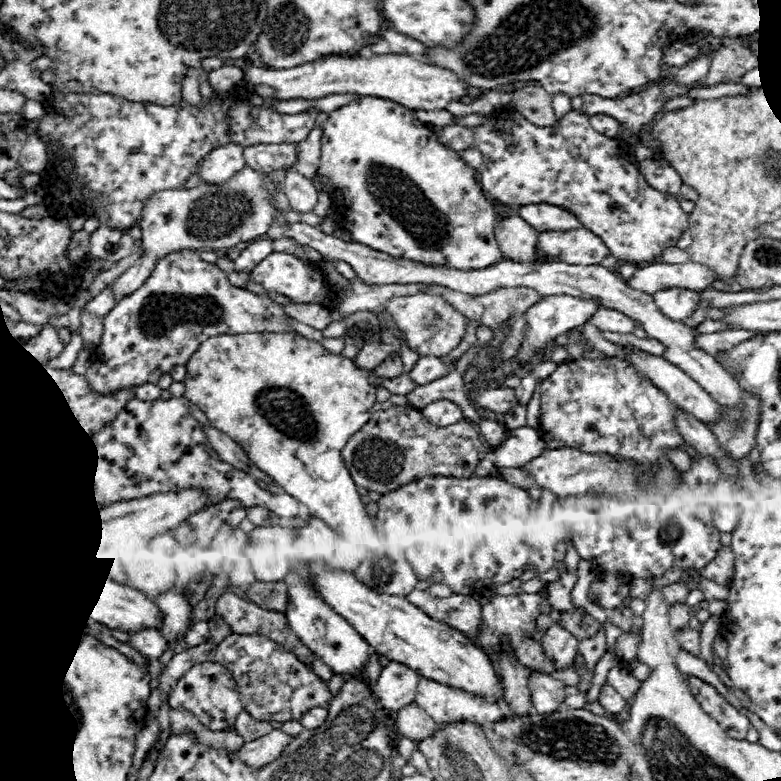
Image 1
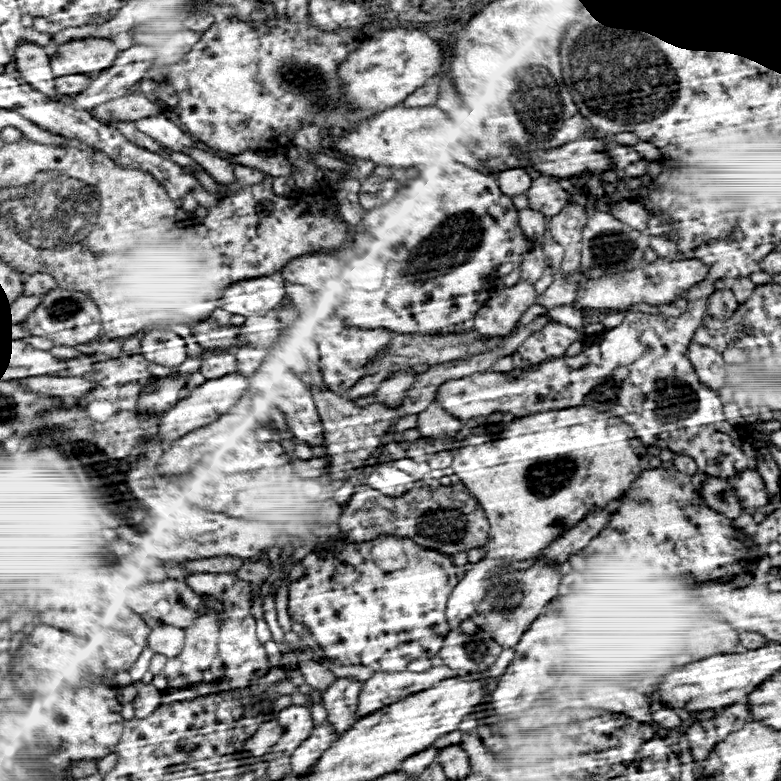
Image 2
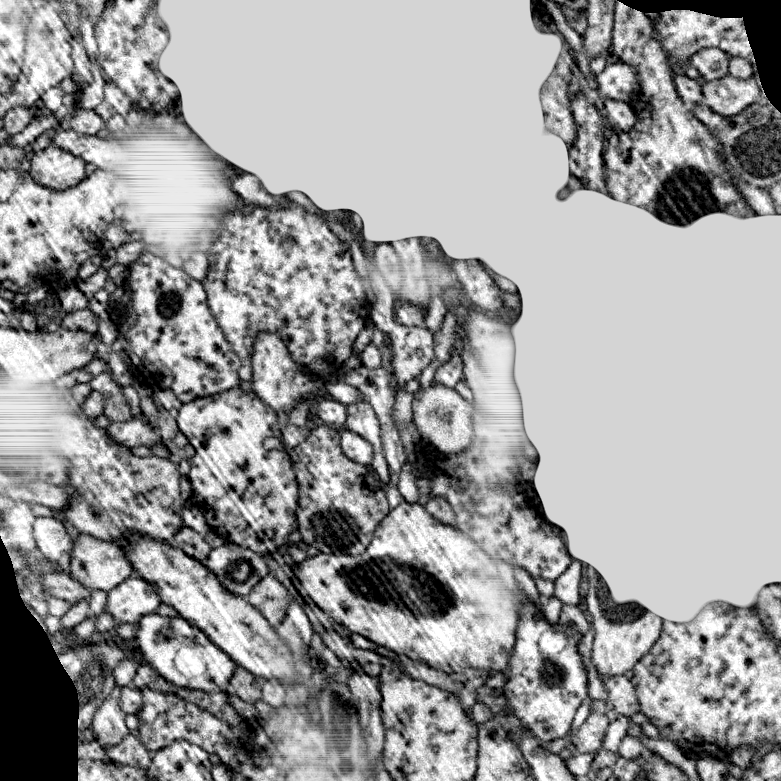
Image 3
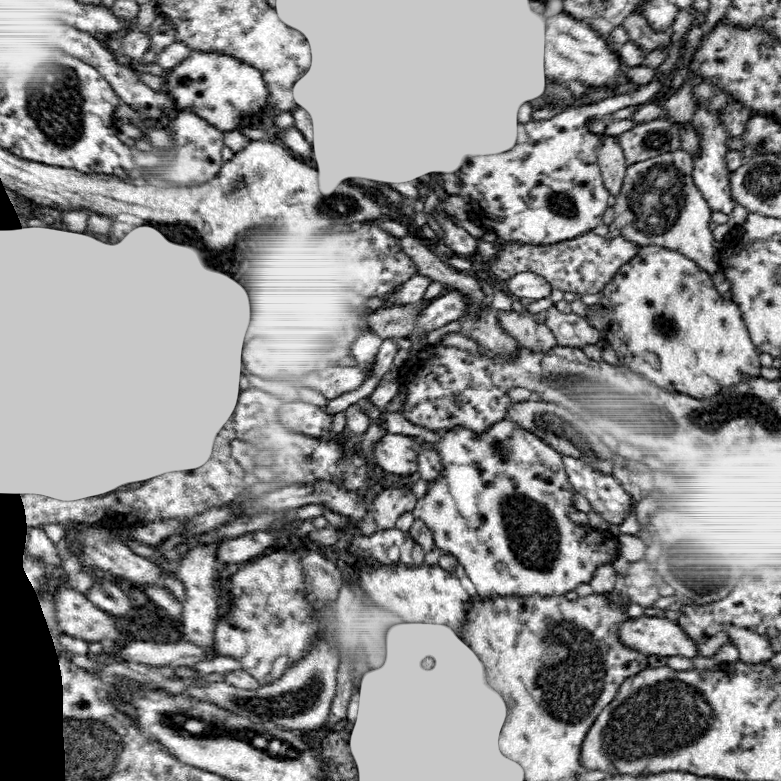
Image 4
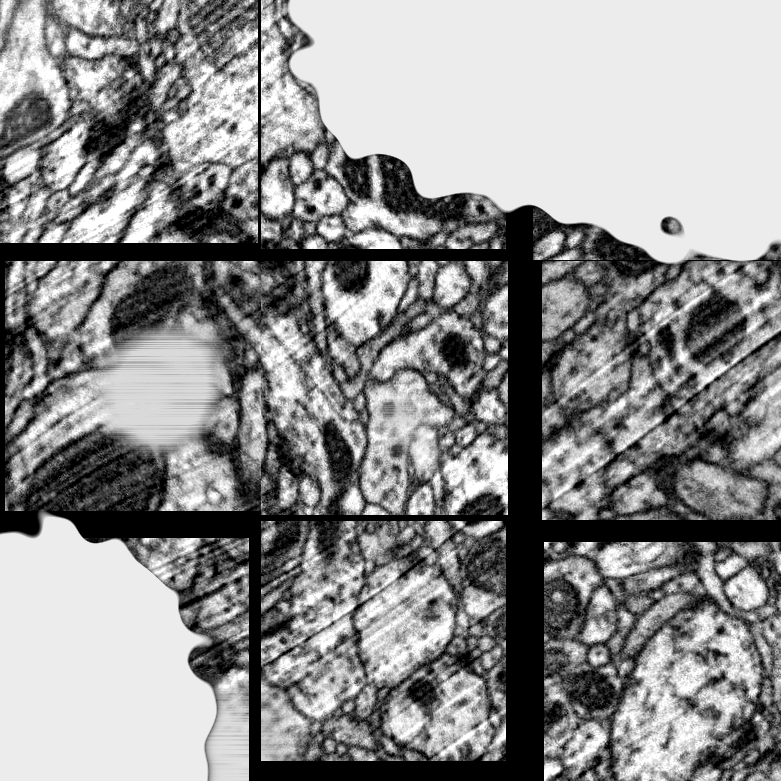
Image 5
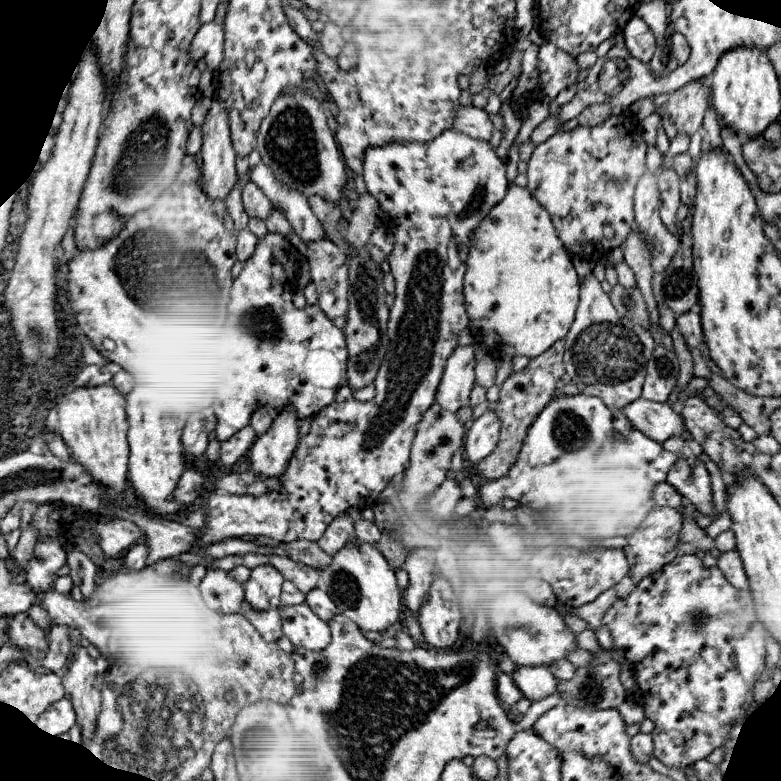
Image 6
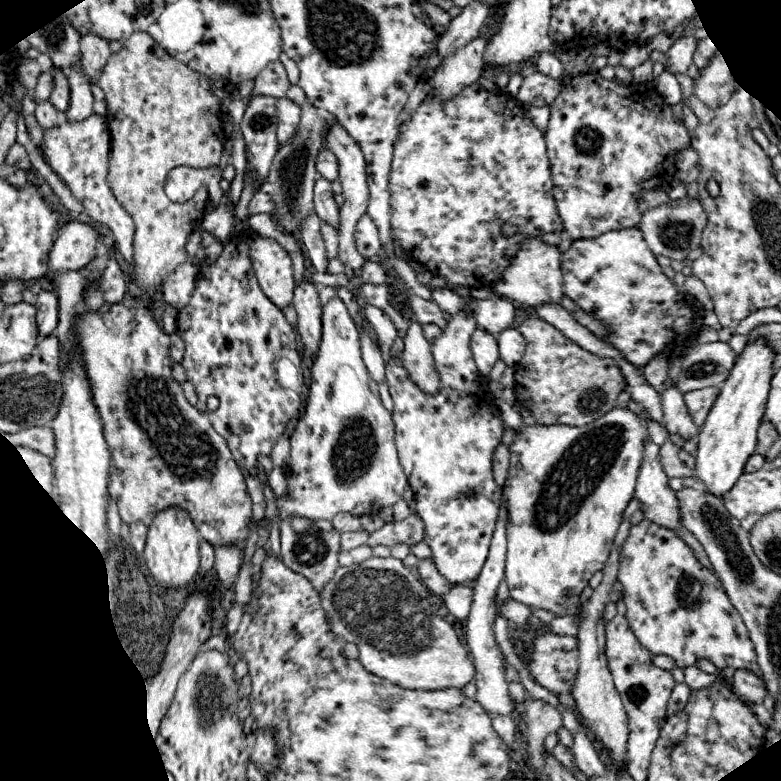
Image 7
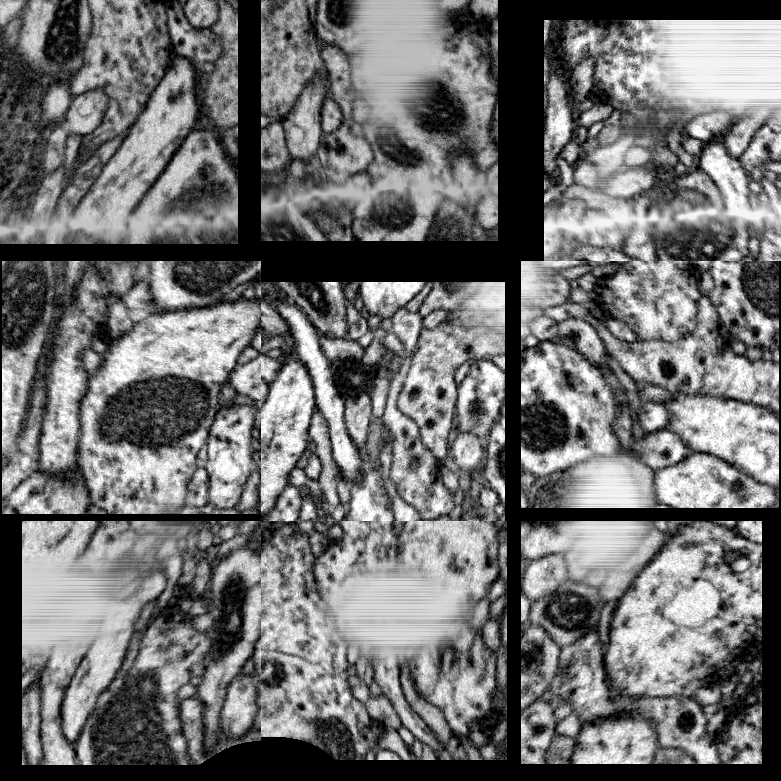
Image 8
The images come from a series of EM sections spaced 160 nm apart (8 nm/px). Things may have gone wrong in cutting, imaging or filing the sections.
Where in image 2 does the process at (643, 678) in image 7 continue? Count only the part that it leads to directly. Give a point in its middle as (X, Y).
(748, 483)

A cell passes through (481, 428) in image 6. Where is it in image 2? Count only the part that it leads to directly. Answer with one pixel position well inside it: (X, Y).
(390, 480)

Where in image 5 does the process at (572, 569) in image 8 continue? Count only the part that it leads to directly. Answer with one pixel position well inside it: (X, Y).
(600, 620)

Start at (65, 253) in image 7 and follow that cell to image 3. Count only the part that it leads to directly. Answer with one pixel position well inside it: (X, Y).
(618, 81)

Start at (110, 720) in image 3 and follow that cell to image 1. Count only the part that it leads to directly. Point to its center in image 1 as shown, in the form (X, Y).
(257, 753)

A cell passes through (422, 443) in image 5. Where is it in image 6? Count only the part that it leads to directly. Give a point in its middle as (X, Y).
(440, 504)

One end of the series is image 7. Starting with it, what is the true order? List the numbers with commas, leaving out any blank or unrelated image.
7, 3, 1, 2, 4, 6, 5, 8

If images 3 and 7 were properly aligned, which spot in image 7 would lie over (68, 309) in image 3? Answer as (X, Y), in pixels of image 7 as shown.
(655, 67)

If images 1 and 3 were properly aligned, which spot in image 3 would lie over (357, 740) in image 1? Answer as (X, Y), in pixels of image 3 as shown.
(89, 660)

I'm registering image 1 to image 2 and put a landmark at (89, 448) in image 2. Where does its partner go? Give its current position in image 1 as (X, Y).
(751, 397)

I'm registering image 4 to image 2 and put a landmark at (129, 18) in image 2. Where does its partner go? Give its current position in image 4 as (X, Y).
(149, 674)

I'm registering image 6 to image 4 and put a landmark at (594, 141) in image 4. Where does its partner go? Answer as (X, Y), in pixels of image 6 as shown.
(654, 429)

